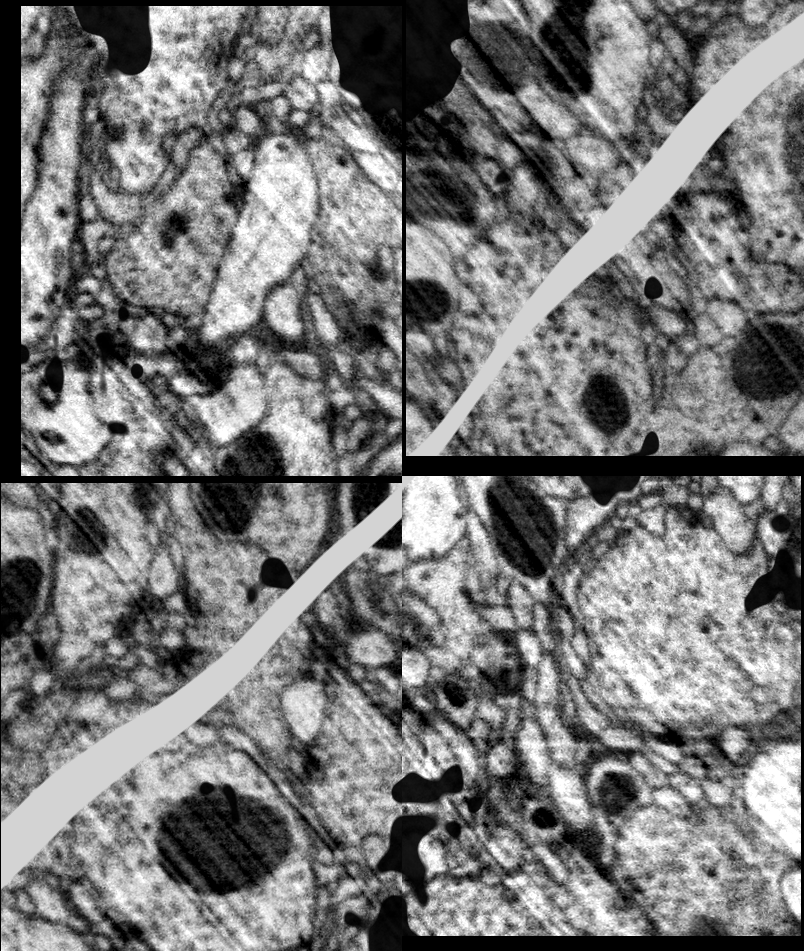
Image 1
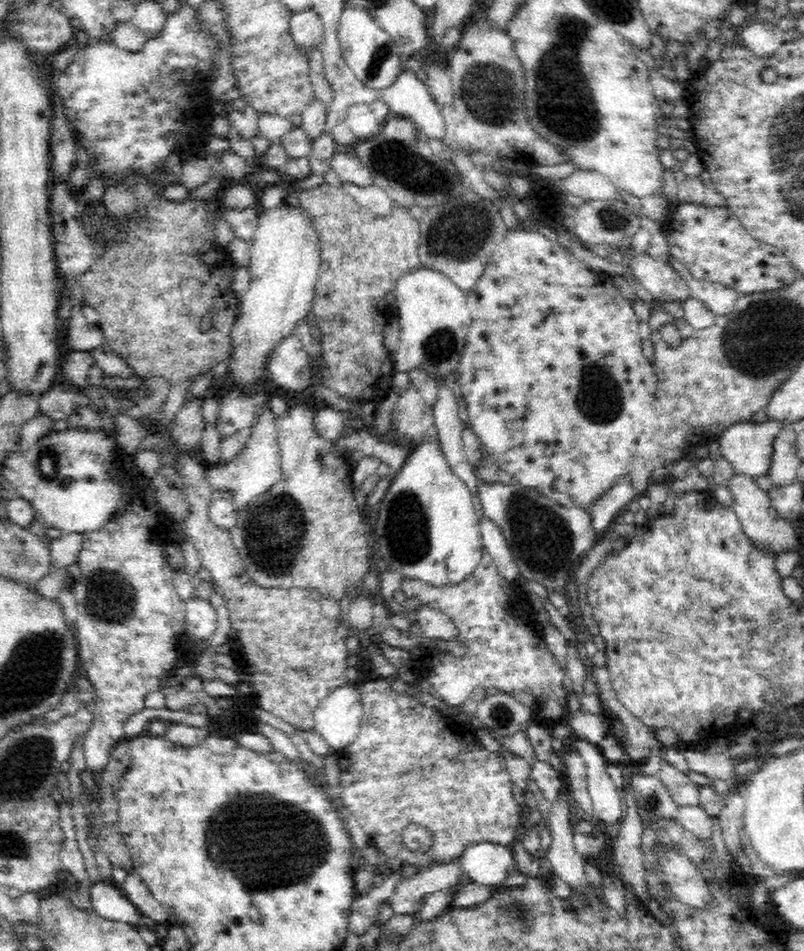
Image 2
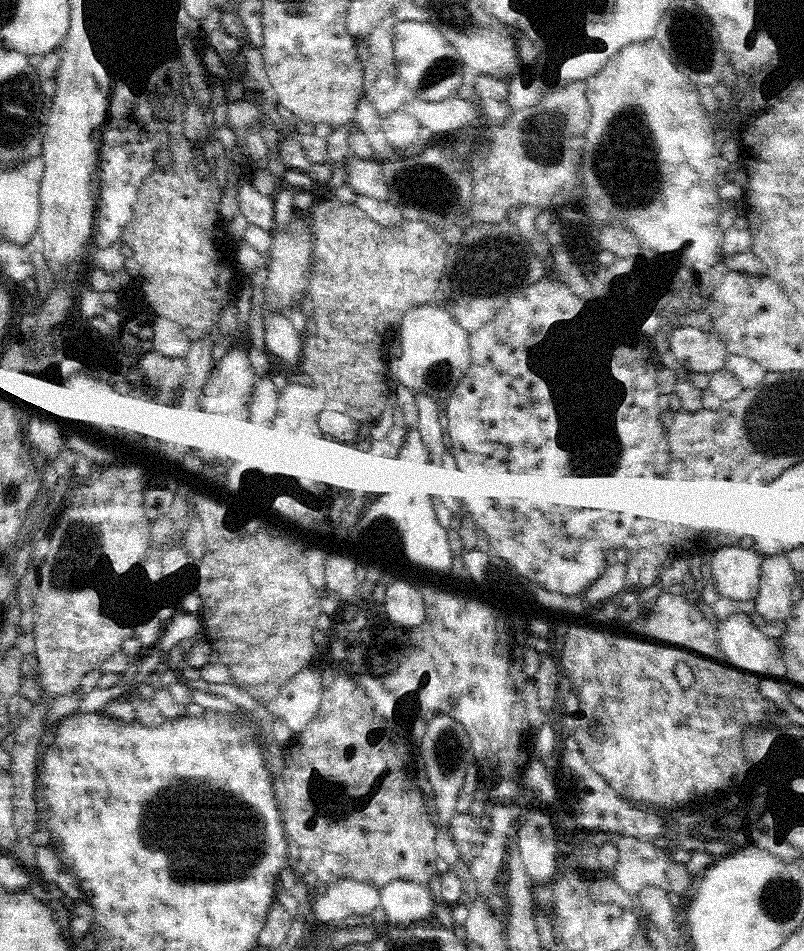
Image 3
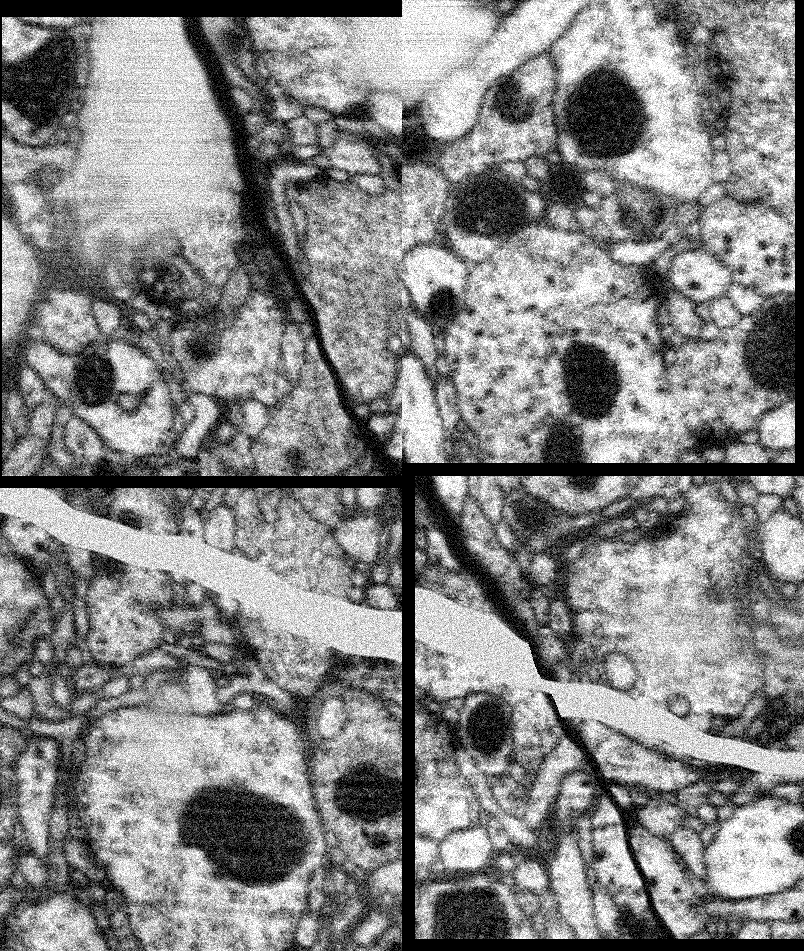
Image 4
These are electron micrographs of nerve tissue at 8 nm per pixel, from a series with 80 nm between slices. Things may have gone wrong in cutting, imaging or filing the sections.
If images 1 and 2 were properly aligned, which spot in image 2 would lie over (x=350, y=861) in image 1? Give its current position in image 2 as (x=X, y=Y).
(x=393, y=857)

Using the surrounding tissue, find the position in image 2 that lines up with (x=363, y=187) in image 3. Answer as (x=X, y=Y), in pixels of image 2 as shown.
(x=338, y=172)

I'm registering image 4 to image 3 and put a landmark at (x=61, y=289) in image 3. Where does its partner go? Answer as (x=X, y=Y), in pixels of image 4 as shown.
(x=91, y=267)

